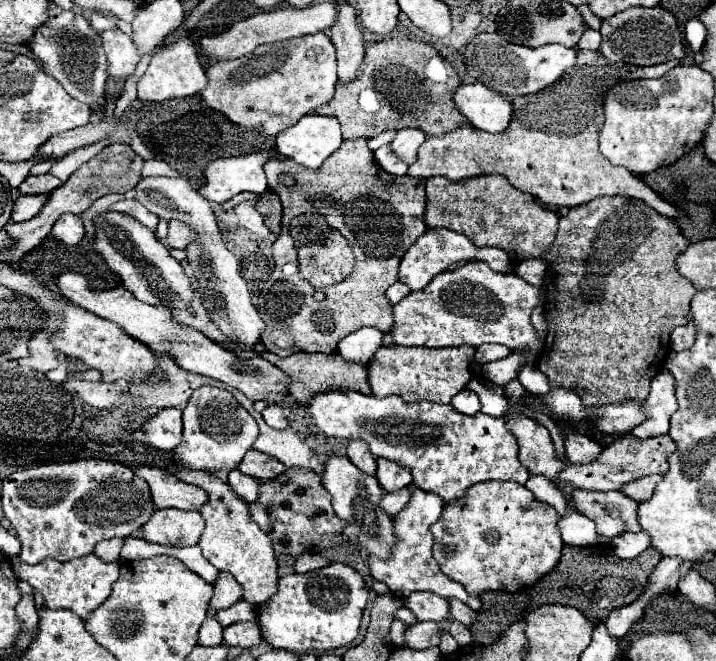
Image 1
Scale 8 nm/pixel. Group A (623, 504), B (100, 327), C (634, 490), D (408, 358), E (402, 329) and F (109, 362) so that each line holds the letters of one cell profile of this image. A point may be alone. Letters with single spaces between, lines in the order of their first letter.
A
B F
C
D
E

